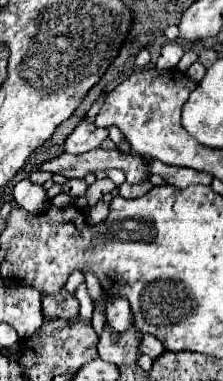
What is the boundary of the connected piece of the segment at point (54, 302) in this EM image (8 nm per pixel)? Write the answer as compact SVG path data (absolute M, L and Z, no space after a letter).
M65 288L57 296L43 298L43 316L47 322L51 322L55 318L75 322L77 312L79 312L79 302L71 294L67 294Z

